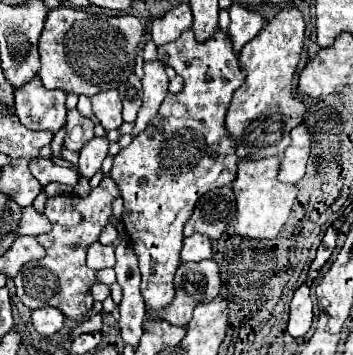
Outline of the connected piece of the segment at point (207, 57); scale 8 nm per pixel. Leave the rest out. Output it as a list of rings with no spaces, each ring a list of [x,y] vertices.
[[[219,27],[215,29],[213,37],[203,43],[195,41],[193,29],[183,31],[179,39],[159,47],[159,61],[171,65],[177,71],[177,75],[185,79],[185,87],[177,95],[167,93],[167,97],[159,107],[159,113],[155,115],[155,119],[149,121],[147,129],[139,133],[129,147],[121,149],[119,155],[115,155],[113,169],[109,173],[123,193],[125,201],[123,225],[131,239],[131,247],[139,257],[143,277],[141,295],[145,299],[147,319],[157,319],[155,313],[161,313],[171,303],[171,299],[175,299],[173,277],[175,269],[181,265],[183,225],[189,221],[195,203],[203,193],[215,187],[231,185],[237,177],[239,157],[235,157],[235,139],[231,139],[225,129],[225,113],[235,89],[243,83],[245,77],[243,67],[239,65],[239,53],[231,49],[231,37],[227,37],[227,33],[221,31]]]

